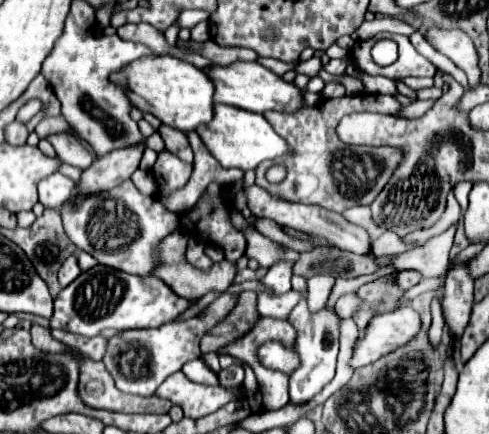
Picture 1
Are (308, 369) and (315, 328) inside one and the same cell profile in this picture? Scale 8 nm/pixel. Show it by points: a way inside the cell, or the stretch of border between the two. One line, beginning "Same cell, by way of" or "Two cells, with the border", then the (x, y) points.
Same cell, by way of (315, 347)

